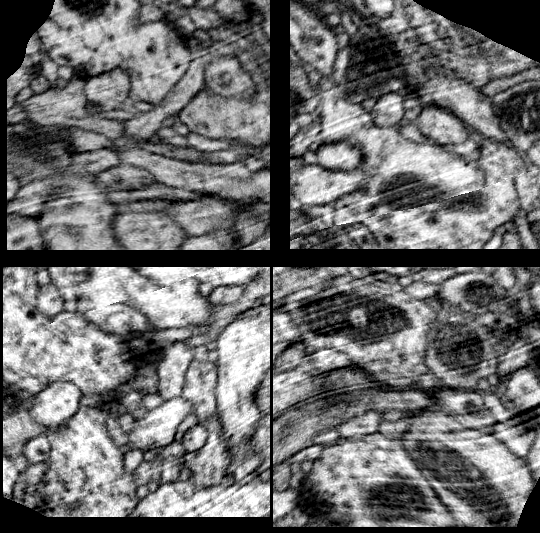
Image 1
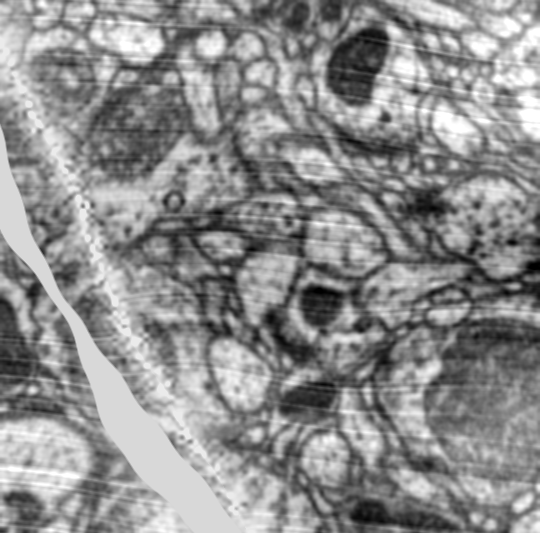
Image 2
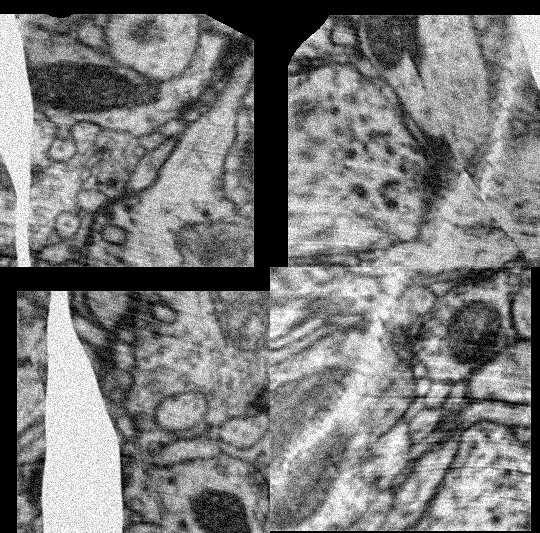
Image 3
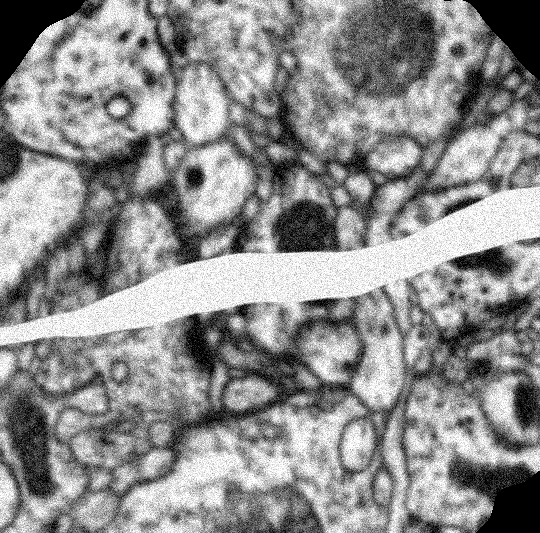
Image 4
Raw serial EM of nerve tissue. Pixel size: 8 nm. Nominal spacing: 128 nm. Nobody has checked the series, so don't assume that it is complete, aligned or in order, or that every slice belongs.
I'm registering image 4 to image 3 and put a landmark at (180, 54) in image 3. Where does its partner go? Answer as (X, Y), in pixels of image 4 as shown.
(1, 515)

